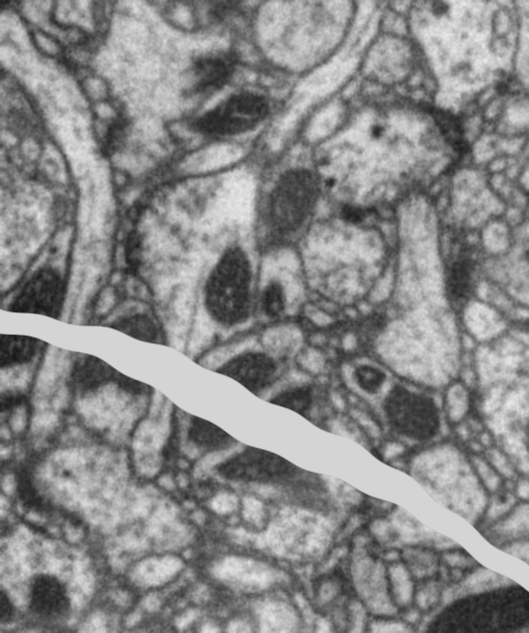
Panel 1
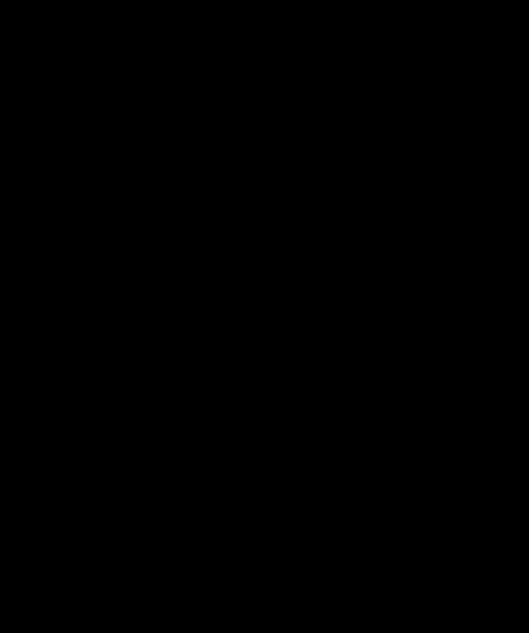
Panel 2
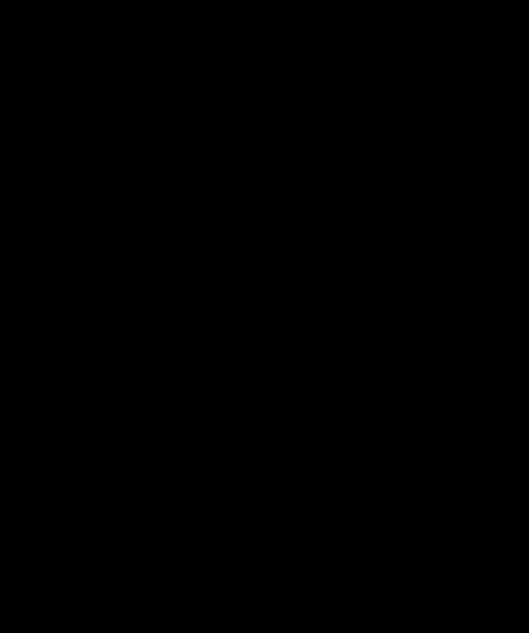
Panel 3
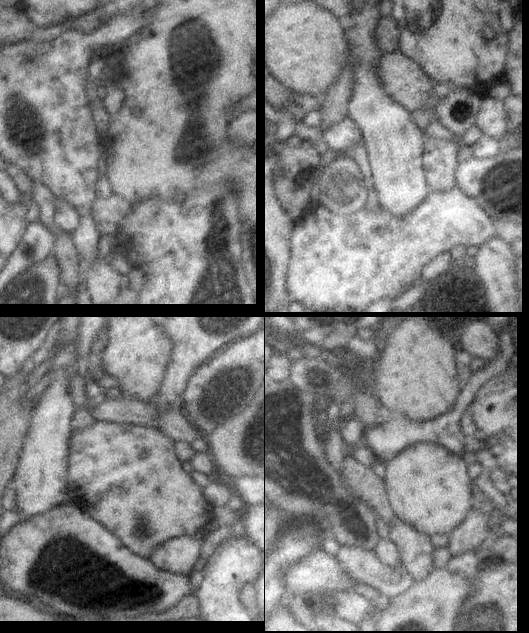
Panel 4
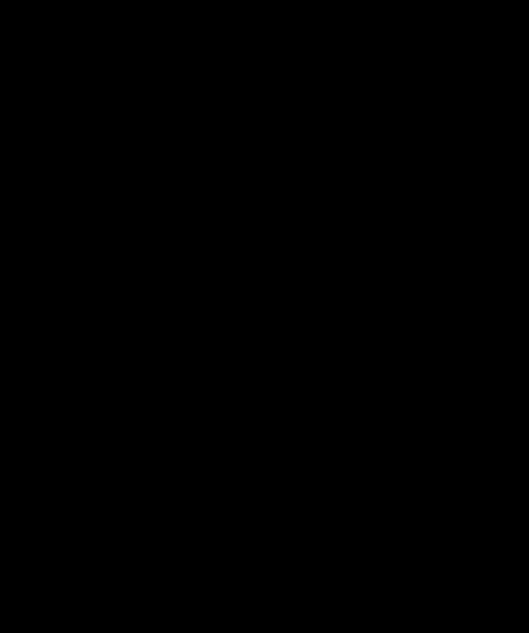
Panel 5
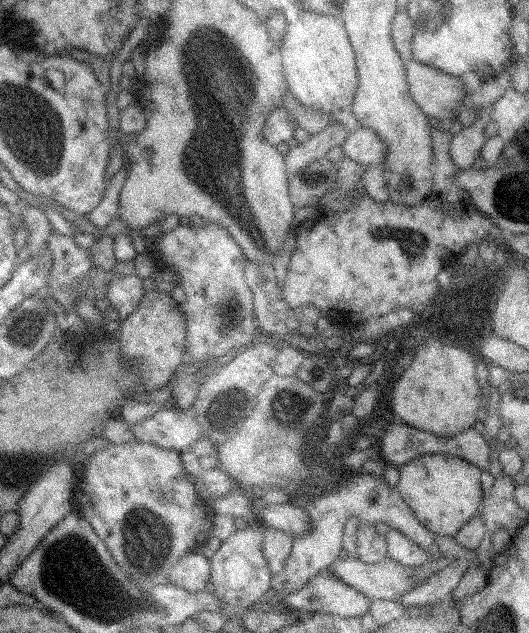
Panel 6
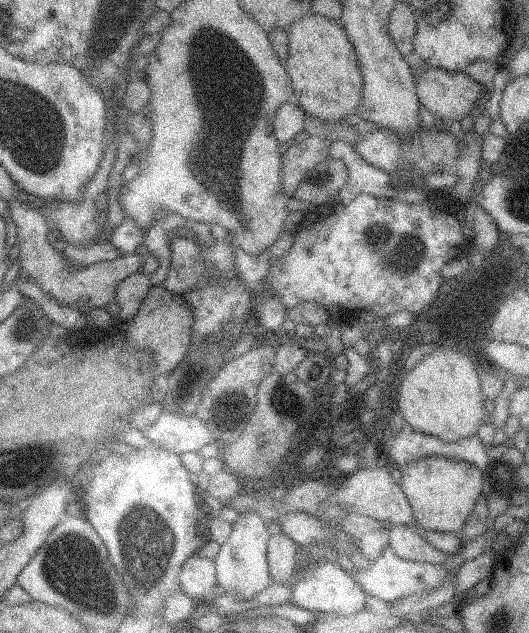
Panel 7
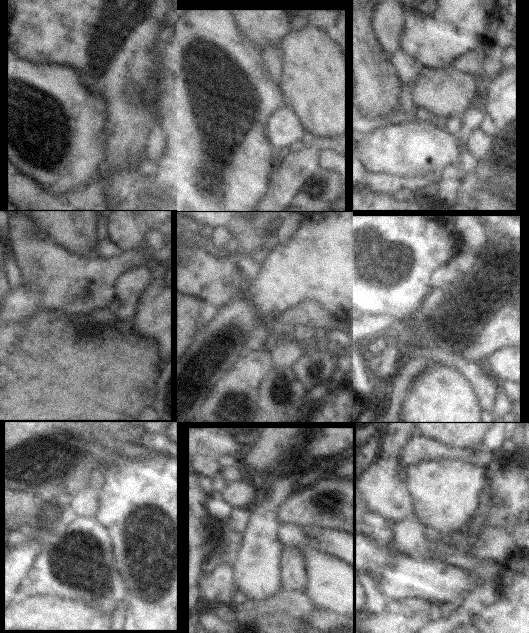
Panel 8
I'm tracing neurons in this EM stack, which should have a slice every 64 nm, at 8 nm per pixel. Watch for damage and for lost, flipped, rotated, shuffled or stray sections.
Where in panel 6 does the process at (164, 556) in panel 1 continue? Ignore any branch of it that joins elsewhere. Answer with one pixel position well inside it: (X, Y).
(192, 573)

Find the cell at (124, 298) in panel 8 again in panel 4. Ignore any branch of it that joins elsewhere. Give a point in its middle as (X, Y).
(103, 285)

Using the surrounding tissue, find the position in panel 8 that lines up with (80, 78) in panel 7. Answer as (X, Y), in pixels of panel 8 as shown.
(88, 76)

